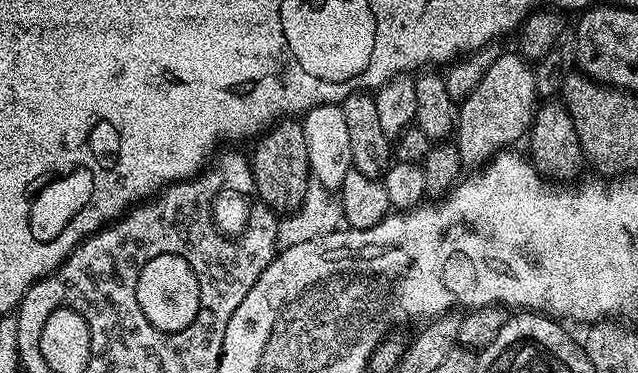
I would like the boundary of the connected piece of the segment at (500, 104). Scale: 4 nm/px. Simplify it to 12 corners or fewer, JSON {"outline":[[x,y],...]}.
{"outline":[[502,52],[460,102],[455,144],[480,167],[528,134],[534,66]]}

